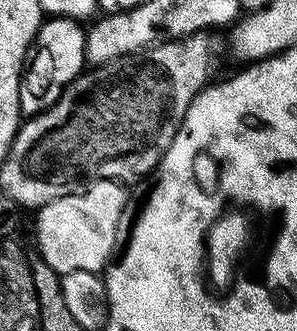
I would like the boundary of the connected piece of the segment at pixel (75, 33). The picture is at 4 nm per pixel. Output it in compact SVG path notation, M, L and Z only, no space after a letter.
M66 16L44 19L23 62L23 77L19 80L20 113L24 117L36 116L38 112L53 106L67 85L72 84L76 76L84 71L85 54L85 28L80 21L69 20Z

